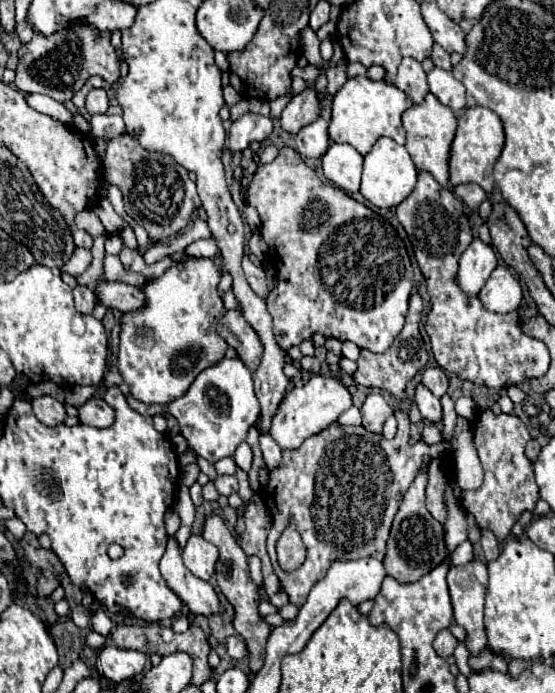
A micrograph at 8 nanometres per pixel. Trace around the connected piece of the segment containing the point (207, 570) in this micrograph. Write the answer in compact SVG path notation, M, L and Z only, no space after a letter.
M191 535L187 545L183 547L185 567L199 579L209 581L217 559L219 559L217 547L211 545L209 541L205 541L201 535Z

